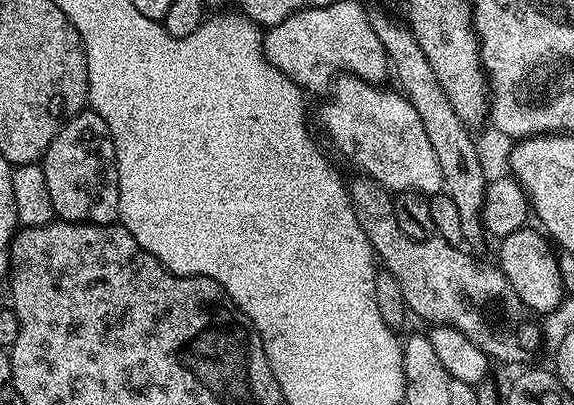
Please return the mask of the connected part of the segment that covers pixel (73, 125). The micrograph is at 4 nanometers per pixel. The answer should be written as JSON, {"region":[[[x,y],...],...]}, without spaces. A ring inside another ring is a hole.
{"region":[[[92,109],[80,111],[75,117],[71,117],[63,125],[63,129],[59,129],[59,133],[55,133],[55,137],[51,141],[51,145],[47,145],[45,150],[45,158],[40,160],[43,173],[47,177],[47,189],[51,192],[51,205],[53,206],[53,214],[58,220],[67,223],[116,223],[119,219],[119,173],[117,172],[117,158],[115,157],[115,145],[113,144],[113,134],[111,129],[107,129],[107,121],[103,121],[103,117],[99,117],[99,113]]]}

